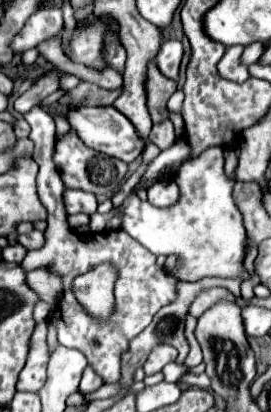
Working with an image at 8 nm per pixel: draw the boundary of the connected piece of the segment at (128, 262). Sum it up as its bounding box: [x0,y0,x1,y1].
[21,106,177,384]

